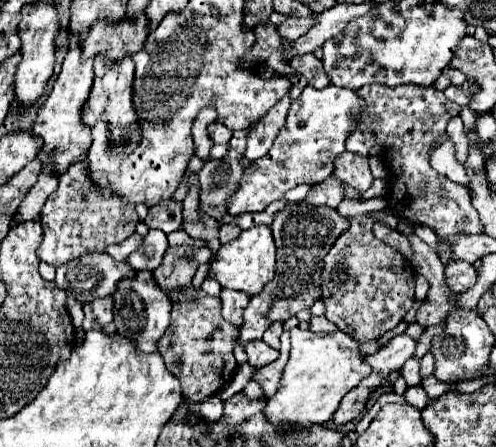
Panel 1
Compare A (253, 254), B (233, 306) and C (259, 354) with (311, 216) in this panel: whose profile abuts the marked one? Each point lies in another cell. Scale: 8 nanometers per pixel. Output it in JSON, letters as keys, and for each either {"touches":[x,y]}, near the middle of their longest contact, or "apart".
{"A":{"touches":[275,261]},"B":{"touches":[243,313]},"C":{"touches":[252,341]}}

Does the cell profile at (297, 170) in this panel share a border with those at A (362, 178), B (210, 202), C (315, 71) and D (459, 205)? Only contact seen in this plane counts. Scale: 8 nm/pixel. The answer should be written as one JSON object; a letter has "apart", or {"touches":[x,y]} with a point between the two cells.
{"A":{"touches":[334,160]},"B":{"touches":[234,190]},"C":{"touches":[318,88]},"D":{"touches":[358,120]}}

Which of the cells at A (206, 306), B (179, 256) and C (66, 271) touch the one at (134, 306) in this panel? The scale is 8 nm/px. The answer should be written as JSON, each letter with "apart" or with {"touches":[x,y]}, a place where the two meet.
{"A":{"touches":[167,327]},"B":{"touches":[159,286]},"C":{"touches":[122,280]}}

